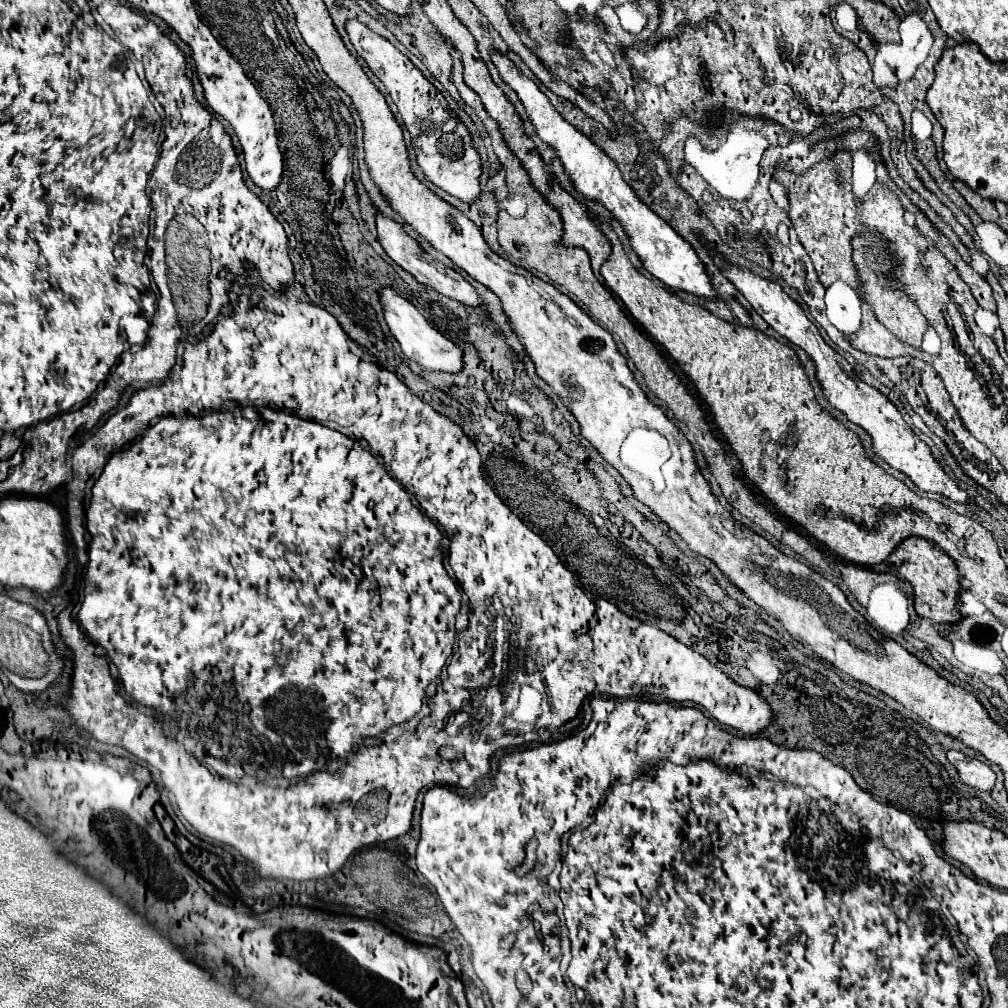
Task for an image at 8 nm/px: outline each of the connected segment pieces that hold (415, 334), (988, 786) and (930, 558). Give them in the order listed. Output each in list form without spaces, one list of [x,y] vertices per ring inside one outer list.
[[[380,288],[378,296],[380,296],[384,320],[392,332],[392,336],[398,340],[406,358],[414,360],[416,364],[420,364],[426,370],[442,370],[442,372],[460,372],[462,370],[462,366],[464,366],[462,350],[454,342],[444,338],[436,328],[432,328],[430,322],[412,306],[412,302],[398,296],[392,288]]]
[[[950,750],[948,758],[954,764],[954,768],[958,770],[958,776],[964,784],[978,788],[978,790],[992,790],[996,774],[986,762],[982,762],[978,758],[970,758],[956,750]]]
[[[906,538],[898,544],[898,548],[892,550],[886,562],[894,564],[896,568],[904,566],[904,580],[914,588],[914,610],[918,616],[940,624],[956,622],[960,618],[960,612],[956,610],[956,596],[960,594],[960,574],[954,562],[938,546],[932,546],[926,538]]]

